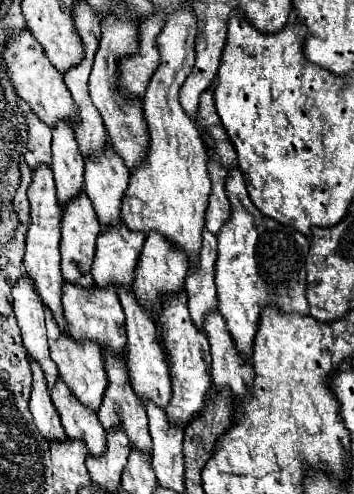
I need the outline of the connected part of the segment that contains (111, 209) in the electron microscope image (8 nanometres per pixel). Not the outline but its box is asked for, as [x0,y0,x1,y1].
[84,148,130,230]

